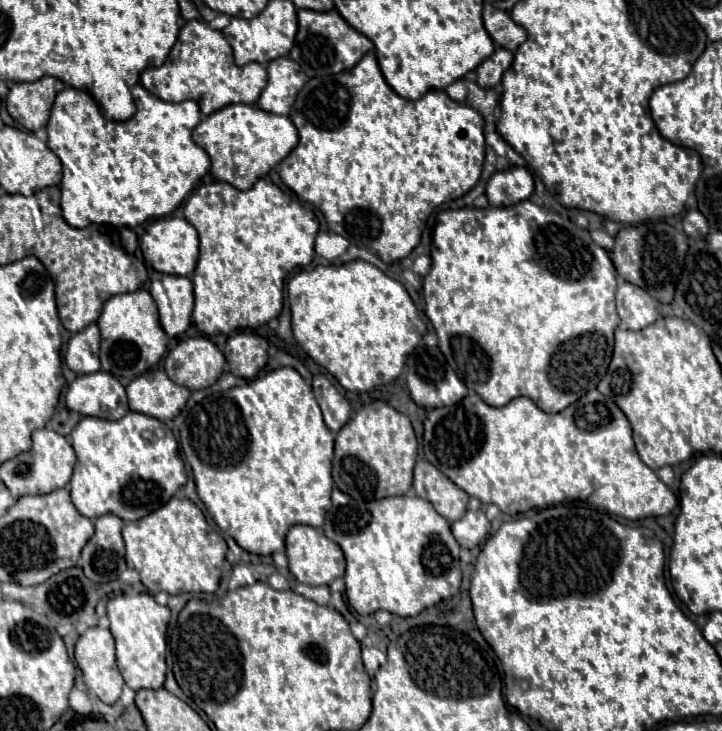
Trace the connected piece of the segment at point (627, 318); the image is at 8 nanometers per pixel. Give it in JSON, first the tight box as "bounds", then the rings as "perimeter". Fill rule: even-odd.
{"bounds":[616,282,660,330],"perimeter":[[[630,282],[618,286],[616,306],[622,320],[620,326],[626,330],[642,330],[660,316],[660,302]]]}

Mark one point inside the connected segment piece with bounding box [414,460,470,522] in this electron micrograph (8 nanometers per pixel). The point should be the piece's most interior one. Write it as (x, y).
(429, 483)

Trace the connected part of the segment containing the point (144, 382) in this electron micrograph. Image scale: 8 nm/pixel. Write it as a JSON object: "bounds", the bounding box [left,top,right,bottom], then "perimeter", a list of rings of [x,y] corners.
{"bounds":[126,370,190,422],"perimeter":[[[148,370],[146,374],[134,378],[126,392],[130,410],[162,422],[178,416],[190,398],[190,390],[174,384],[162,370]]]}

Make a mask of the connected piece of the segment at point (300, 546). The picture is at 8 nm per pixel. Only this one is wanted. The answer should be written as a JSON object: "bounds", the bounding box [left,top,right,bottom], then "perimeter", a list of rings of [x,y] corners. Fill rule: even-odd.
{"bounds":[286,526,346,586],"perimeter":[[[292,526],[286,536],[286,554],[290,560],[290,572],[296,576],[298,582],[310,584],[310,586],[326,586],[336,578],[344,576],[346,560],[336,542],[326,538],[326,534],[320,528],[314,526]]]}

